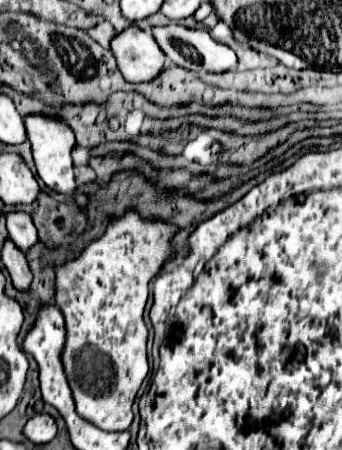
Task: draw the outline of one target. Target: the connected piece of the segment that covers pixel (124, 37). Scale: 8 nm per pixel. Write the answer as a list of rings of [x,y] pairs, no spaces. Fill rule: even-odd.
[[[130,26],[112,40],[118,68],[128,82],[150,82],[166,70],[166,54],[148,30]]]

